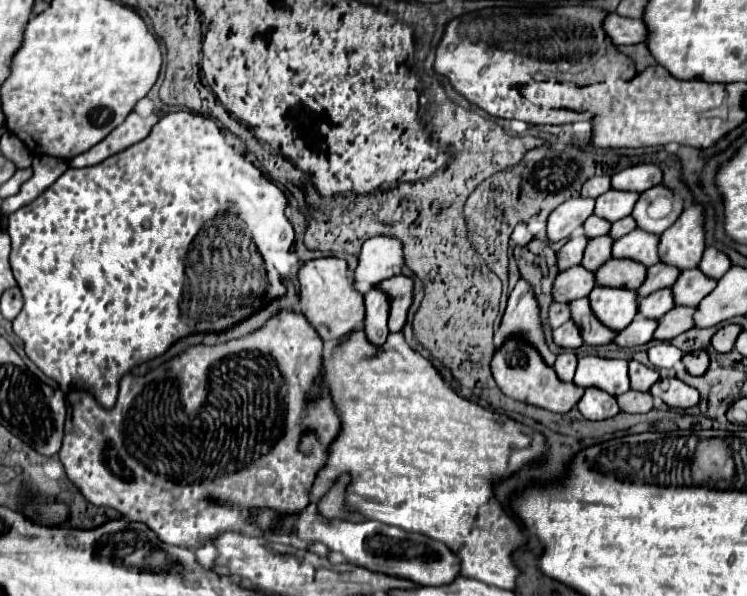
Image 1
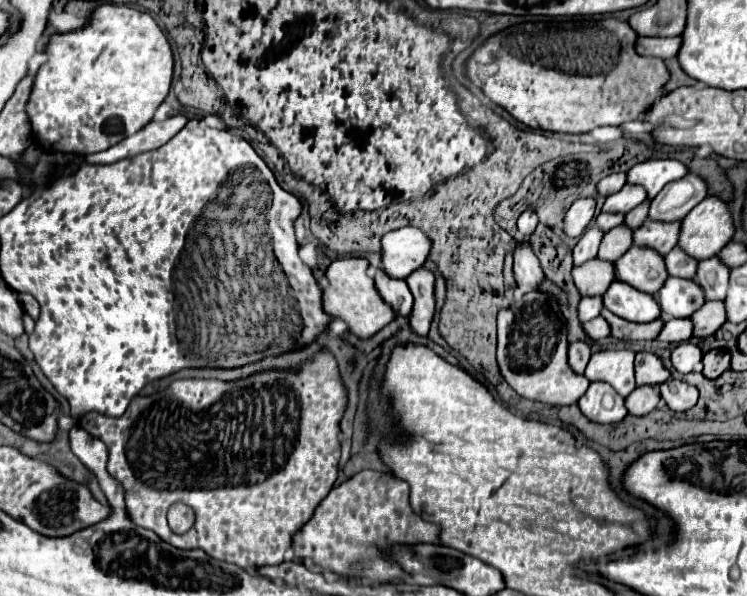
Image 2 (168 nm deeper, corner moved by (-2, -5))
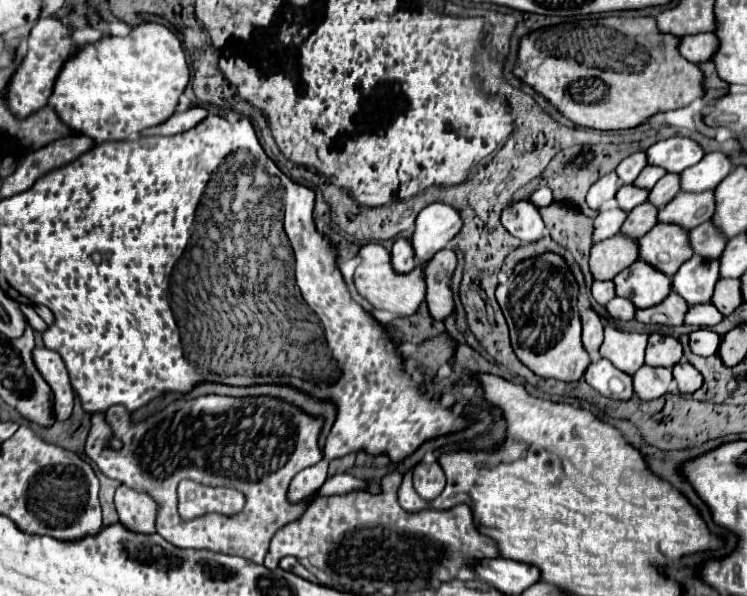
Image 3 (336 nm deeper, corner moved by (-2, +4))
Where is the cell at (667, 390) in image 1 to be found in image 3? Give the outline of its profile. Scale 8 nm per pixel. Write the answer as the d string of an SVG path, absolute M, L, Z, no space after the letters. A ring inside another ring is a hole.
M678 362L674 366L674 378L682 394L692 394L702 386L702 374L690 362Z

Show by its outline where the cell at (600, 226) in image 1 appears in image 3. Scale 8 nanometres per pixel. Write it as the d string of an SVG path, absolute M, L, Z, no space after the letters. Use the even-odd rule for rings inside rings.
M630 184L630 186L622 186L622 188L618 190L618 194L616 194L616 202L618 202L618 206L620 206L622 210L630 212L632 208L644 204L644 202L648 200L648 194L650 194L650 190L646 190L646 188L638 188L638 186Z

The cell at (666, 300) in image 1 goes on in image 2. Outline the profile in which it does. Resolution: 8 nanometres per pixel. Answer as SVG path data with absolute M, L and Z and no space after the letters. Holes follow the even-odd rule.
M668 277L656 295L662 313L672 317L690 317L698 307L704 305L700 287L690 279Z

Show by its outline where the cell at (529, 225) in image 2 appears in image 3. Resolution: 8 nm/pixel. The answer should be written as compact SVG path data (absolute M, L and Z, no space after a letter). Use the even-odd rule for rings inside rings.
M540 186L540 188L530 196L530 200L532 200L536 206L544 208L544 206L548 206L548 204L552 202L552 190L550 190L548 186Z

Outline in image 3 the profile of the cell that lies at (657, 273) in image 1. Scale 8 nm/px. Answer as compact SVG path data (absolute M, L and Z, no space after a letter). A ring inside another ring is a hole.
M704 222L702 226L690 230L690 240L694 252L706 258L718 258L728 244L728 238L722 234L718 226L714 226L714 222Z

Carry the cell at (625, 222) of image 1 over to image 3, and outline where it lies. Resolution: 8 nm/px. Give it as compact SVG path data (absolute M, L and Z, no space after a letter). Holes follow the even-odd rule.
M666 174L656 186L650 190L648 202L654 202L658 208L666 206L680 192L680 174Z

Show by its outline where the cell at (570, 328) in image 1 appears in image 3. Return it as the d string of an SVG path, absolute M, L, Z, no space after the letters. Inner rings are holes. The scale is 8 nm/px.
M614 298L606 308L608 308L610 316L616 320L634 320L636 310L638 310L634 306L634 302L630 302L628 298Z

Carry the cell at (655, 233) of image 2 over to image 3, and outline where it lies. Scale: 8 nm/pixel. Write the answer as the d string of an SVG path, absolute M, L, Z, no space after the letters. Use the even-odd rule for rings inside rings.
M714 190L704 192L680 192L672 202L668 202L664 208L660 208L658 220L660 222L674 222L682 224L686 228L700 226L702 222L710 220L716 212L714 202Z

